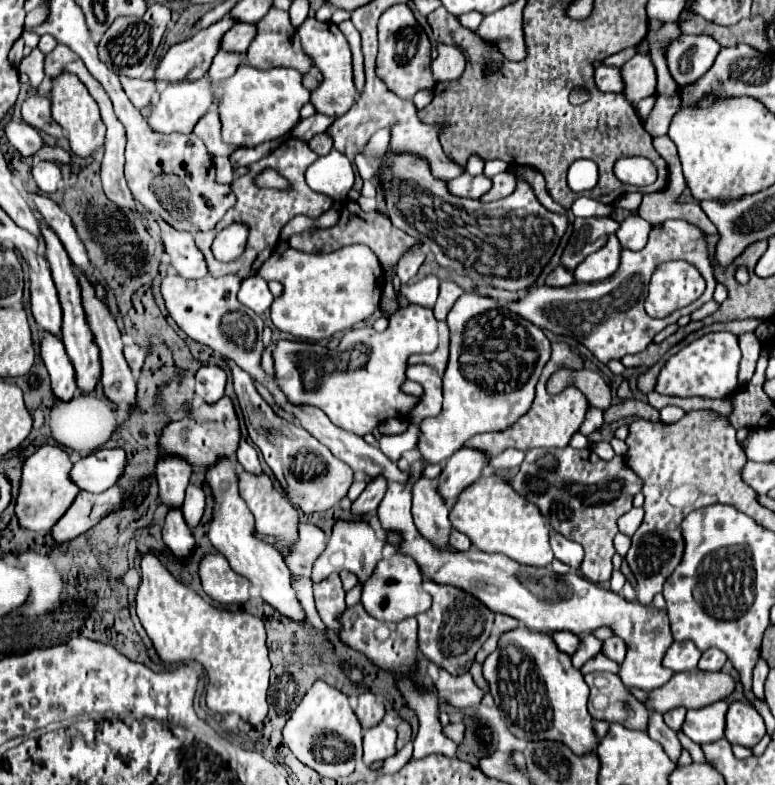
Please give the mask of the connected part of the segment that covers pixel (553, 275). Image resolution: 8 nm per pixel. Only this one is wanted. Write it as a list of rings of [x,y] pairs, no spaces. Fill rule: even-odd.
[[[558,266],[556,270],[552,270],[546,278],[548,286],[570,286],[574,280],[574,272],[568,272],[564,266]]]

